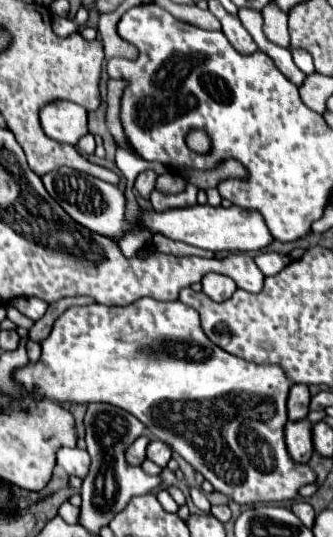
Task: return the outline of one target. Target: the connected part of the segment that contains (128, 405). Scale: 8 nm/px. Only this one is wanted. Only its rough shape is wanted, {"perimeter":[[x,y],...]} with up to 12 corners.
{"perimeter":[[150,297],[70,307],[26,401],[110,403],[240,505],[314,483],[292,387]]}

